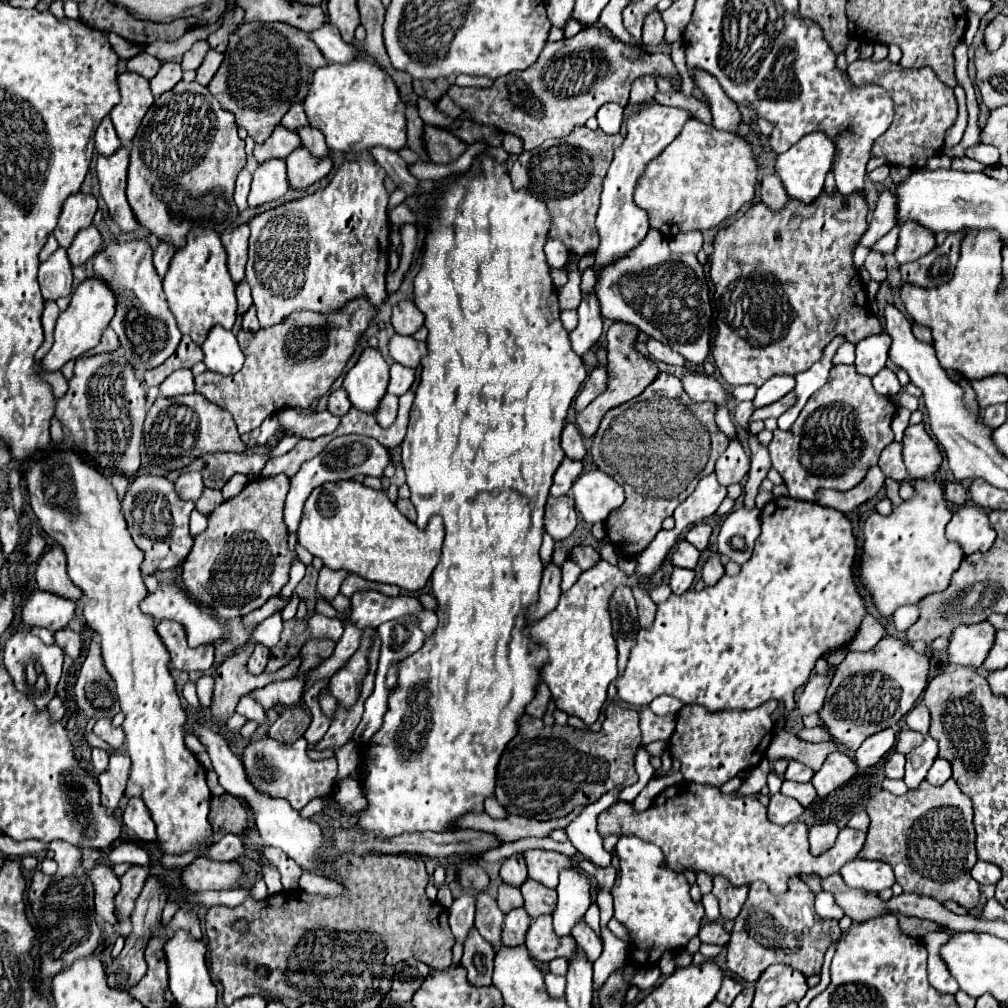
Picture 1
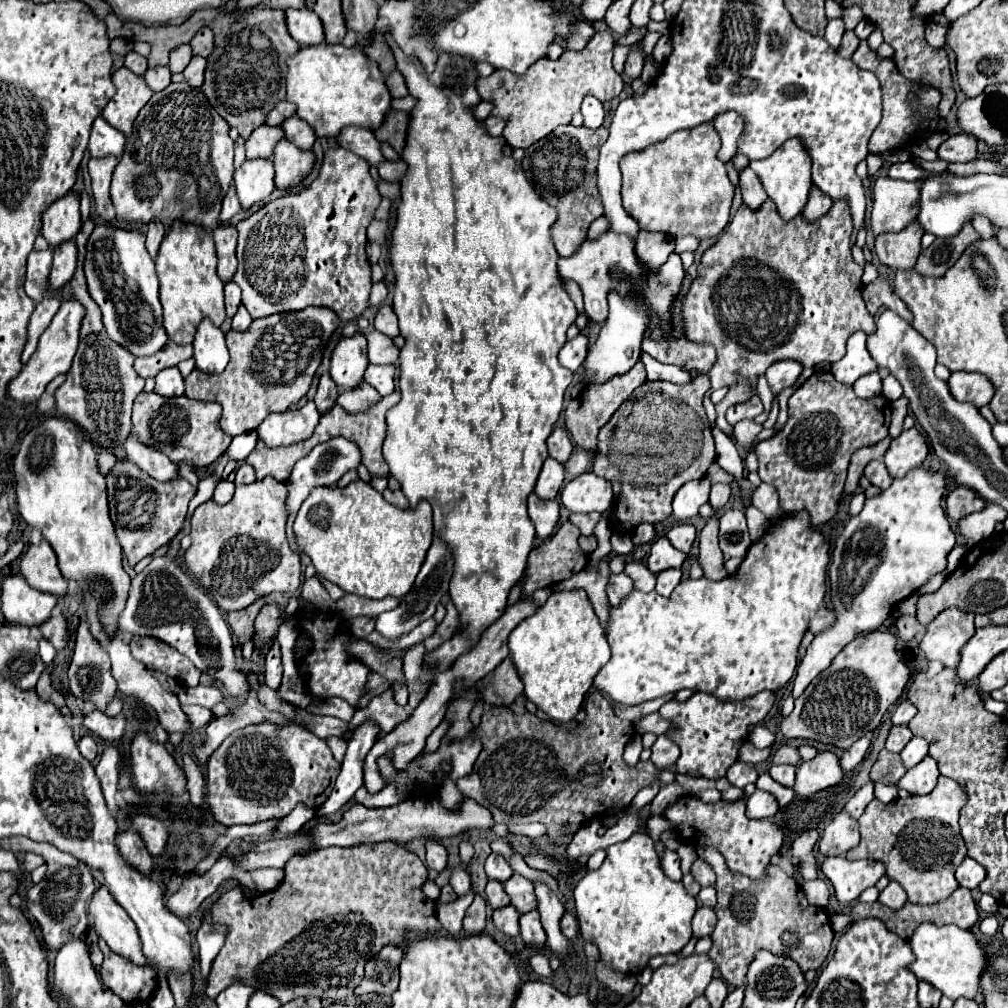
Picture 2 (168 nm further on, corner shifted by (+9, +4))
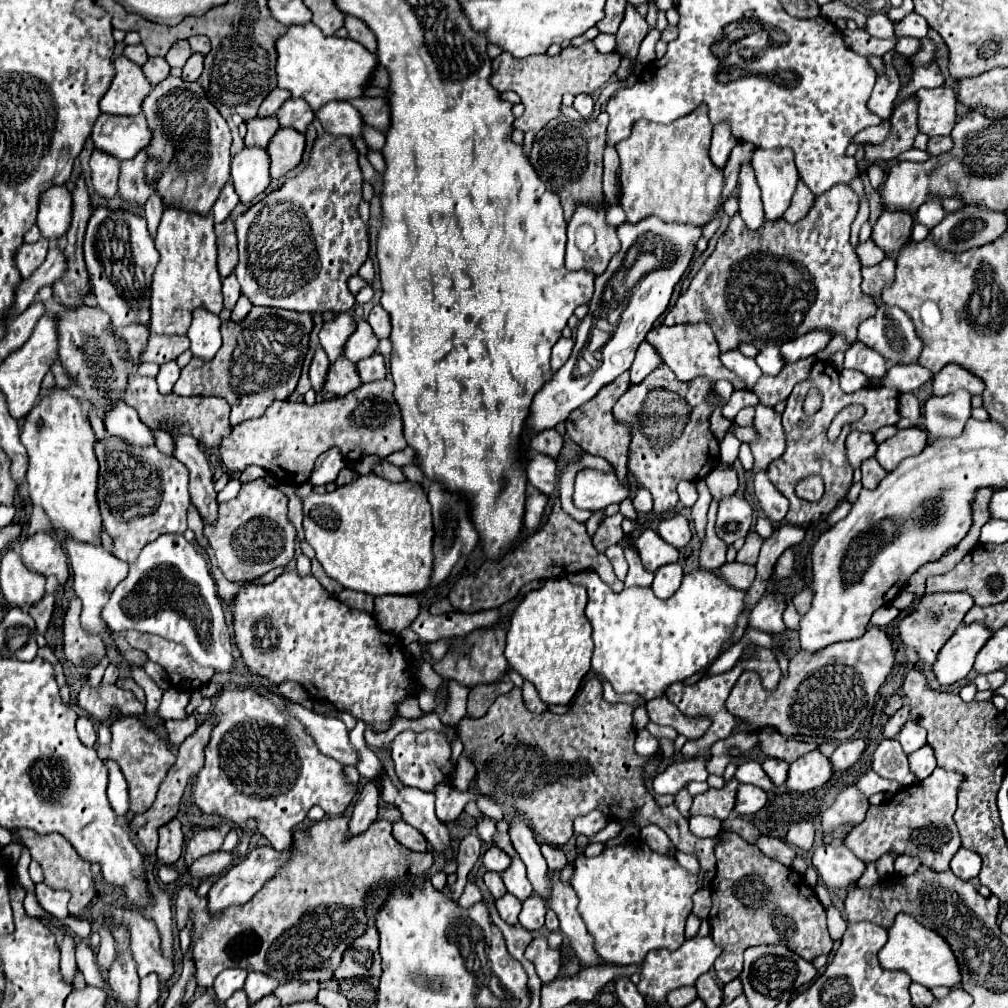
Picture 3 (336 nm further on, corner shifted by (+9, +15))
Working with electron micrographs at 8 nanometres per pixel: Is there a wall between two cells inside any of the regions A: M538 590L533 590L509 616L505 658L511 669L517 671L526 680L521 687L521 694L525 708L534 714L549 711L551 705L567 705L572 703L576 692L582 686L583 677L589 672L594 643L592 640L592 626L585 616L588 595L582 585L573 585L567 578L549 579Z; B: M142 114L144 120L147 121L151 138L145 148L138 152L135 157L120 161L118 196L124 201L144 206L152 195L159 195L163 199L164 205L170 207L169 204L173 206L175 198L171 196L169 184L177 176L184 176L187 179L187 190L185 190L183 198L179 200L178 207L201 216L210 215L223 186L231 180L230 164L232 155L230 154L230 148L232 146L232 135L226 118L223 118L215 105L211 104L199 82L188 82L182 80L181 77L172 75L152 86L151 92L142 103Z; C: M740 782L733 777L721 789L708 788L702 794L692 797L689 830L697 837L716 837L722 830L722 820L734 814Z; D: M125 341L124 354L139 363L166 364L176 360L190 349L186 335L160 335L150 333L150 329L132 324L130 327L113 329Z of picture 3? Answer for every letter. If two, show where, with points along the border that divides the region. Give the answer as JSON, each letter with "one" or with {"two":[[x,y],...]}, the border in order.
{"A":{"two":[[526,680],[535,688],[538,696],[548,706]]},"B":"one","C":{"two":[[691,816],[695,814],[711,815],[721,821]]},"D":{"two":[[150,333],[147,336],[145,347],[139,354],[140,362]]}}

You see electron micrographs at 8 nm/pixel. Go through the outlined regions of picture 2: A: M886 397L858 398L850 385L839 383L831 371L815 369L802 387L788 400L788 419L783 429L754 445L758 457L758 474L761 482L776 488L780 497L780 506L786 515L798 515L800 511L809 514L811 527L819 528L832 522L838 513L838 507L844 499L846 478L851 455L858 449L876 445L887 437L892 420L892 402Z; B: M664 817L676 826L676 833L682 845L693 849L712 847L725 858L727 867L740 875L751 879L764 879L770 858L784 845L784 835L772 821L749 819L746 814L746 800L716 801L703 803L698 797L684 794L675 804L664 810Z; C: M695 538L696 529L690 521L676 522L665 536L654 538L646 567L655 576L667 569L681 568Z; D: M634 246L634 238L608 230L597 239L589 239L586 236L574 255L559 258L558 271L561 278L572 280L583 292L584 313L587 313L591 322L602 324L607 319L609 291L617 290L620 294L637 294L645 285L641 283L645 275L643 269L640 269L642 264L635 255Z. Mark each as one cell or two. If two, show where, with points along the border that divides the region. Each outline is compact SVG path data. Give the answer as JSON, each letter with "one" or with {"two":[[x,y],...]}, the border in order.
{"A":"one","B":"one","C":{"two":[[663,536],[674,546],[686,555]]},"D":"one"}

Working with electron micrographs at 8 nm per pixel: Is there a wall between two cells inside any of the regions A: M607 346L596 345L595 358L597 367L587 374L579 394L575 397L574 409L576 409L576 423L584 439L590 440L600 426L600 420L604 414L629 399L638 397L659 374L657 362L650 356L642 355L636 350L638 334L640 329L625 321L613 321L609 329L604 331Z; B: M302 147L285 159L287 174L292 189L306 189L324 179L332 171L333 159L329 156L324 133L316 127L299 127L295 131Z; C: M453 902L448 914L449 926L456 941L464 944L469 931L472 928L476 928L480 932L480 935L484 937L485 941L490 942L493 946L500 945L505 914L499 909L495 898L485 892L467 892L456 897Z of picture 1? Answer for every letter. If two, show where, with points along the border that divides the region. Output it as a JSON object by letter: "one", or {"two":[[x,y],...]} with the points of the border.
{"A":{"two":[[607,346],[607,386],[576,414]]},"B":{"two":[[302,146],[315,156],[328,156]]},"C":{"two":[[475,893],[474,910],[475,927]]}}

